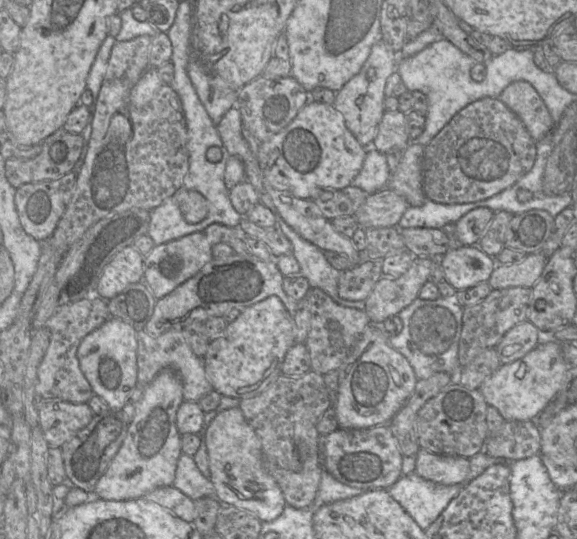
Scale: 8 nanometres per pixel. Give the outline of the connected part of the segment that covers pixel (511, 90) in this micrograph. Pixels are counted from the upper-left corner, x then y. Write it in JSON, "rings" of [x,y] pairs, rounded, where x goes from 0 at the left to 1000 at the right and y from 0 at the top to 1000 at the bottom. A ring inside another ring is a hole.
{"rings":[[[913,150],[884,154],[865,184],[908,228],[925,262],[938,260],[960,239],[958,221],[929,165]]]}

